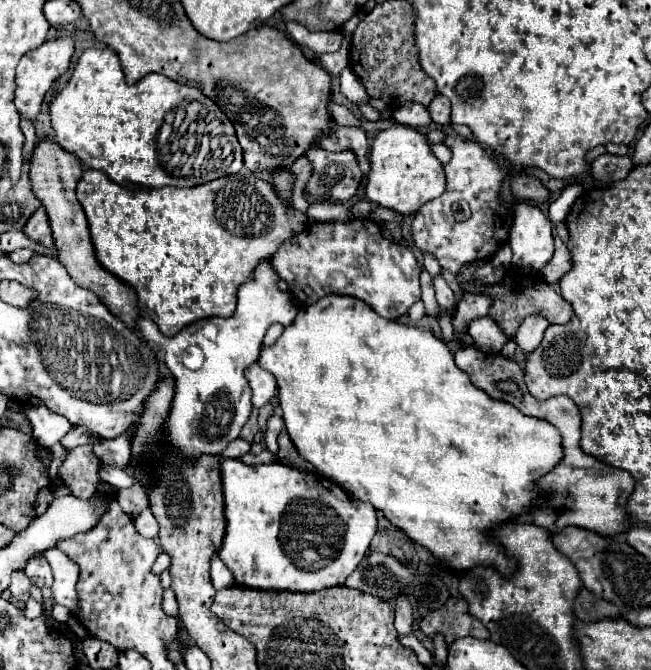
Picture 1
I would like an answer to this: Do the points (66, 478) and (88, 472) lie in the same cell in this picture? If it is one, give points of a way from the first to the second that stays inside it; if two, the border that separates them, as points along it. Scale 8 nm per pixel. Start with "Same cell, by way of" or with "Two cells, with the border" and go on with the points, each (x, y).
Same cell, by way of (74, 465)

